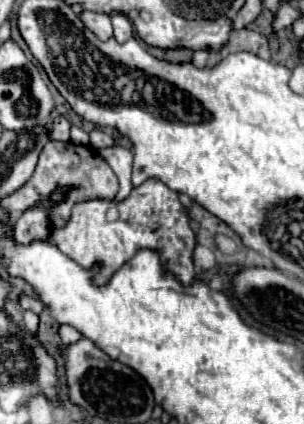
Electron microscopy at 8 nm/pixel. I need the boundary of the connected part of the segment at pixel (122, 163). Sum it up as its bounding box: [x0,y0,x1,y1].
[99,146,133,200]

